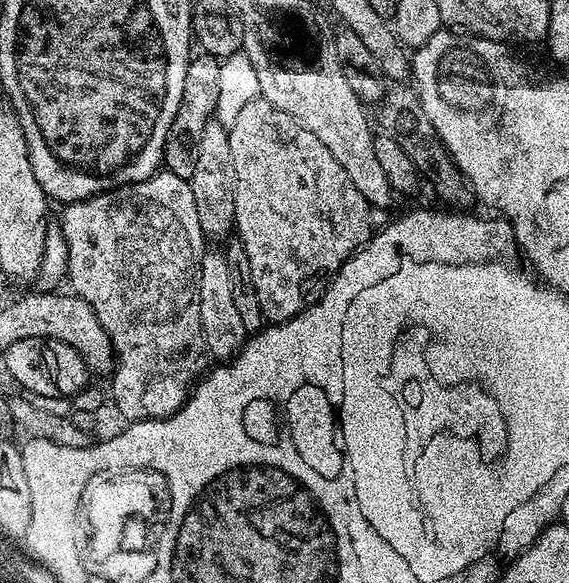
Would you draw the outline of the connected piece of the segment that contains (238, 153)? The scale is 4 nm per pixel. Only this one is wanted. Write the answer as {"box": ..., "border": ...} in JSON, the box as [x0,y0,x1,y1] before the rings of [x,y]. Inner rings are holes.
{"box":[228,96,371,324],"border":[[[258,96],[245,104],[243,110],[239,112],[239,116],[236,117],[235,124],[231,124],[228,128],[228,132],[231,140],[231,164],[235,168],[235,180],[237,181],[235,220],[233,221],[235,234],[244,244],[247,252],[247,264],[251,268],[251,284],[255,284],[255,296],[259,296],[262,319],[269,324],[286,322],[294,318],[296,314],[302,314],[306,306],[316,302],[325,287],[329,285],[329,279],[337,273],[338,268],[369,241],[371,207],[369,201],[359,192],[359,188],[355,188],[355,184],[351,184],[351,180],[347,176],[347,172],[343,172],[339,160],[335,160],[335,156],[331,156],[331,152],[327,152],[327,148],[323,148],[323,144],[319,144],[319,140],[315,140],[315,136],[311,136],[311,132],[307,132],[307,128],[303,128],[295,119],[287,116],[287,112],[279,112],[279,108],[272,106],[265,98]]]}

